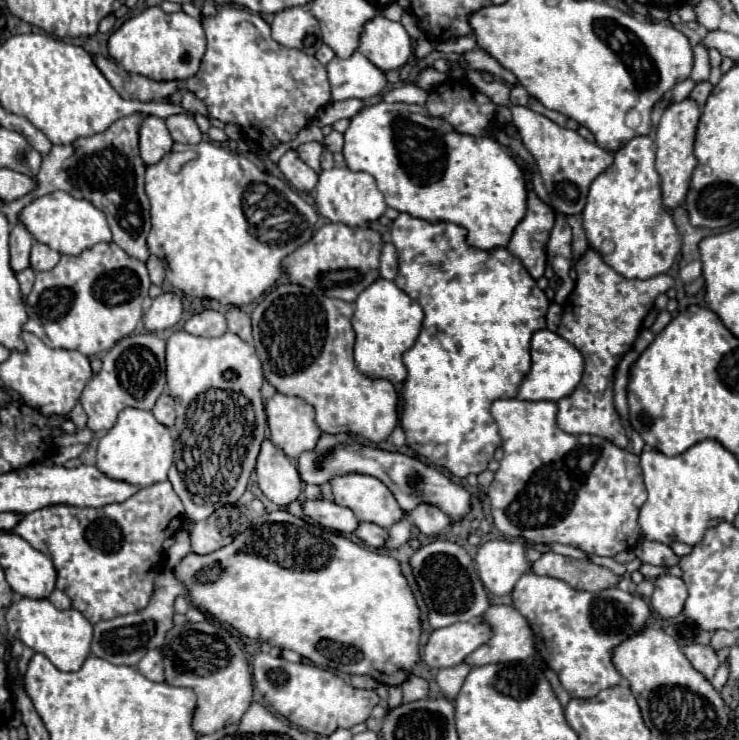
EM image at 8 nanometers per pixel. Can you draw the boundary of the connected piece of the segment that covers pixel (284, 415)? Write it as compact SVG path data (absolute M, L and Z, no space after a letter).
M274 394L266 402L266 416L270 440L284 450L286 456L298 458L302 452L312 450L320 438L314 422L314 408L302 398Z

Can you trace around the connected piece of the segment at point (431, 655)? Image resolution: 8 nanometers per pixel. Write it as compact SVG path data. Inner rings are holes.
M456 622L448 628L434 630L424 644L422 660L430 668L448 668L464 662L464 658L474 652L478 646L488 642L490 628L472 624L472 622Z

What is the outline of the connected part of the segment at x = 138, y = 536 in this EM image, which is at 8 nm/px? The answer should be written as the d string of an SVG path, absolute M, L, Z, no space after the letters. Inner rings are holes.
M158 482L138 490L138 494L130 496L126 502L108 504L102 508L46 506L26 514L12 532L22 536L54 562L58 572L56 588L62 588L62 592L72 600L74 610L82 612L92 624L96 624L122 614L134 614L148 604L154 592L154 576L162 562L162 540L180 530L182 518L184 506L174 494L170 482Z

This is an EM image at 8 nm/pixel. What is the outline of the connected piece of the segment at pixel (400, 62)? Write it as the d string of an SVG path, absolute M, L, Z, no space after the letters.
M376 14L362 26L358 50L380 70L398 70L412 58L412 38L400 22Z

